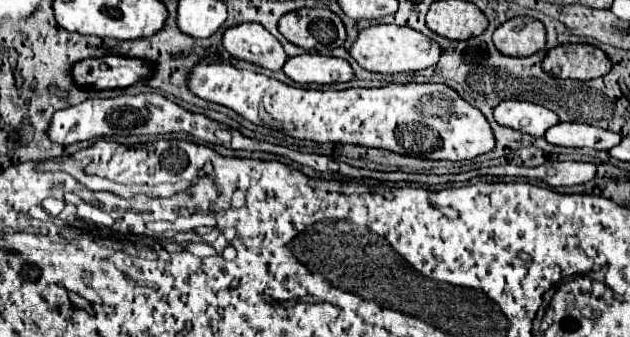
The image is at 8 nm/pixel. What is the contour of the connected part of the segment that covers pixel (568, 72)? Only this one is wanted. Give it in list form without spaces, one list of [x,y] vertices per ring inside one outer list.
[[[564,44],[548,50],[542,68],[556,78],[592,80],[606,76],[612,68],[610,58],[592,44]]]

